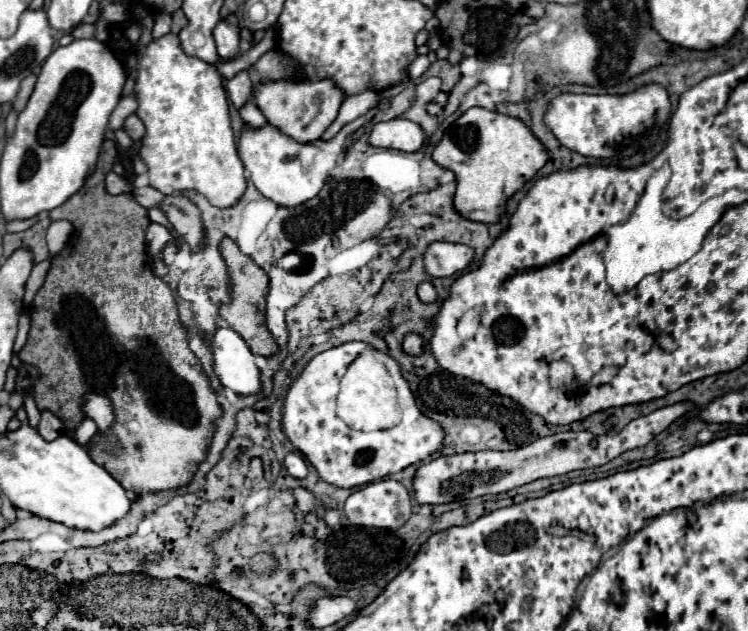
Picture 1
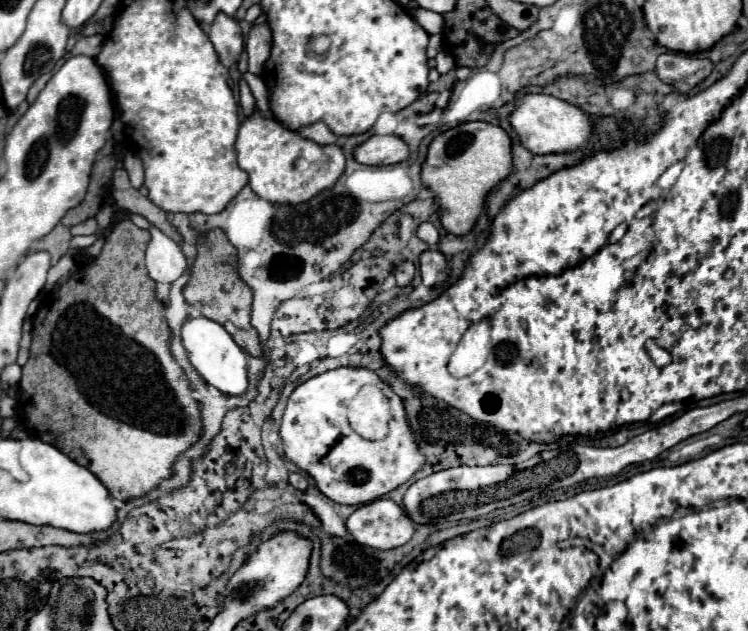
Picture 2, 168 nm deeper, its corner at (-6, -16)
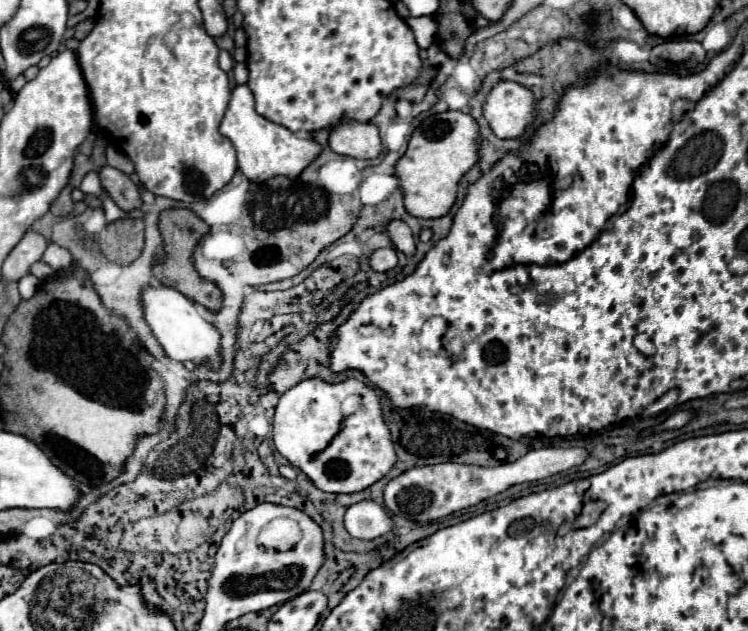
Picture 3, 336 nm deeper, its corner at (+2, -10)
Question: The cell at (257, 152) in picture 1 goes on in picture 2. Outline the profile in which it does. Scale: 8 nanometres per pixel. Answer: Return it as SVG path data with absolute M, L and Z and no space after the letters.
M257 110L245 118L237 134L239 166L249 174L251 190L271 204L303 204L325 190L333 190L345 170L341 146L319 146L311 140L301 140L297 132L287 130L275 120L265 120Z

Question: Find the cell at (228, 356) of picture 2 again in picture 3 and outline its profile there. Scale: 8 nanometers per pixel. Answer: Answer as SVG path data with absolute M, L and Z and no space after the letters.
M147 286L141 290L141 308L145 322L169 358L181 362L191 360L211 368L219 366L221 336L217 330L213 330L213 326L209 326L209 320L197 312L193 302L179 290L167 286Z

